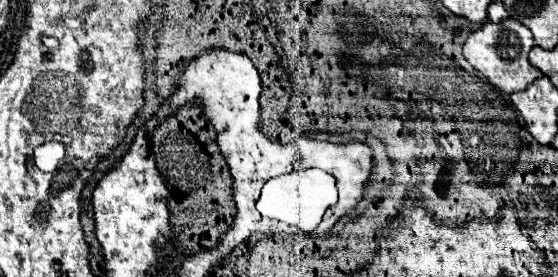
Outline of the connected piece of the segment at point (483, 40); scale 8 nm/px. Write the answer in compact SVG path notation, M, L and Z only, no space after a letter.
M505 18L501 22L485 22L477 32L473 32L465 46L463 54L469 60L469 64L479 70L495 88L499 88L505 94L513 94L519 90L525 90L535 78L541 76L539 68L535 68L529 62L529 50L533 48L533 36L531 30L527 30L519 20Z

